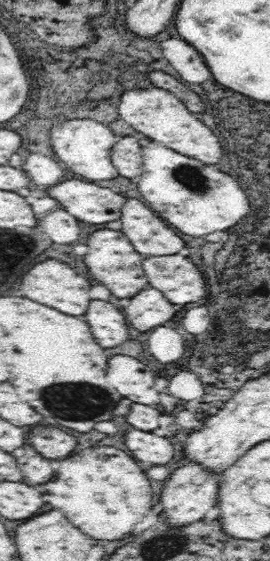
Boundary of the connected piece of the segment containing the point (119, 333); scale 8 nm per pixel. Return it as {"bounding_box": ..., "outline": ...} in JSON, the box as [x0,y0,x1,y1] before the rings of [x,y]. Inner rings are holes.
{"bounding_box":[81,300,129,348],"outline":[[[93,300],[89,304],[89,310],[81,316],[89,326],[91,332],[95,334],[95,340],[103,346],[103,348],[113,348],[119,346],[121,342],[125,342],[129,336],[129,322],[125,318],[125,314],[115,308],[109,302],[101,302],[101,300]]]}

